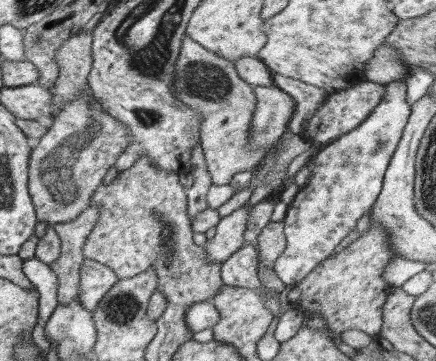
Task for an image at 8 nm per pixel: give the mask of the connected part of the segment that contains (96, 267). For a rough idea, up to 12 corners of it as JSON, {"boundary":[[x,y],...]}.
{"boundary":[[84,258],[77,301],[91,313],[119,280]]}

